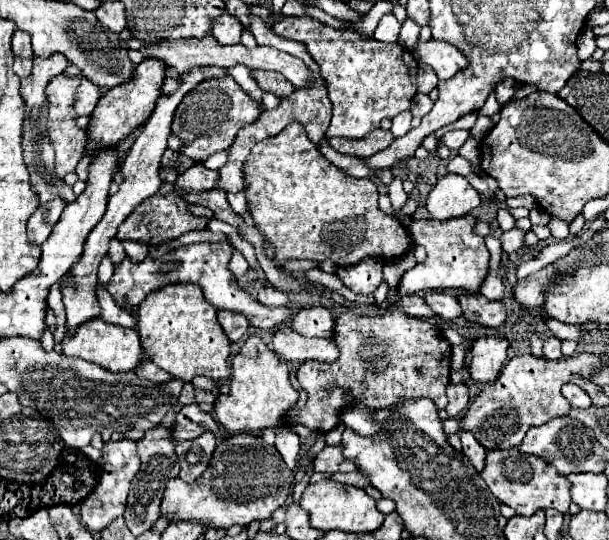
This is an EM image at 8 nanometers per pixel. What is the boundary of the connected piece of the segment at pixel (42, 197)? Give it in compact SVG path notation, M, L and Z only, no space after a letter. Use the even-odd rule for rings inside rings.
M53 54L51 58L35 58L33 74L21 80L21 98L25 102L23 156L25 156L25 164L29 168L29 174L31 174L31 188L35 190L35 194L39 198L39 204L51 202L55 198L63 198L65 202L75 200L75 194L73 194L71 186L67 186L61 178L55 178L55 150L53 150L53 146L51 146L51 142L47 138L49 106L47 106L45 88L47 88L47 82L51 82L51 78L61 74L67 66L69 66L69 62L67 62L67 58L63 58L63 54Z

